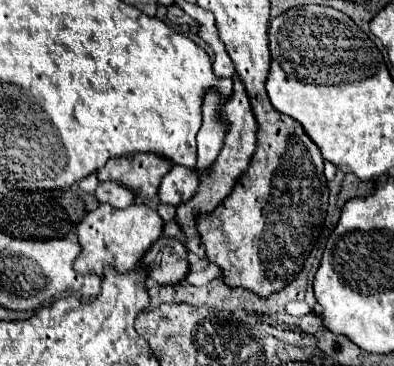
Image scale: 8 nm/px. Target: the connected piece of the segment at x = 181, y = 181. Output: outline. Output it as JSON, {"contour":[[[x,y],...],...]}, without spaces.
{"contour":[[[173,166],[159,186],[159,200],[161,204],[179,206],[179,202],[187,202],[195,194],[195,186],[199,186],[199,170]]]}

